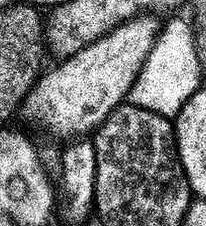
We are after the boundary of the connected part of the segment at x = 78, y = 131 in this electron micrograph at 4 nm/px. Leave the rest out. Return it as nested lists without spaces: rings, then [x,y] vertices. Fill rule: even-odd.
[[[159,17],[131,18],[114,32],[102,36],[102,40],[82,48],[82,52],[73,58],[63,59],[57,70],[49,74],[47,71],[28,93],[26,111],[29,120],[49,130],[54,137],[68,138],[66,140],[80,140],[99,130],[117,108],[129,101],[129,94],[143,71],[161,29]]]

